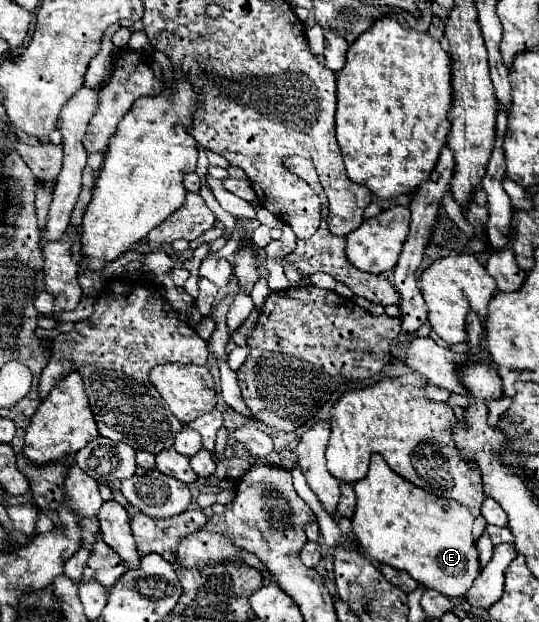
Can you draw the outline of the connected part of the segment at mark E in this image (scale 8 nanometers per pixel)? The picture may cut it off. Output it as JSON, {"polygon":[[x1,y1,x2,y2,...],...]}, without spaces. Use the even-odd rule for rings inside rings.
{"polygon":[[381,455,371,457,369,473,363,481,355,483,355,493,357,493,357,509,351,519,351,525,361,547,371,559,391,565,393,569,407,571,419,585,435,589,449,599,463,597,469,591,475,577,481,573,481,565,475,547,475,537,471,533,475,517,469,513,469,509,465,509,465,505,453,499,441,499,433,493,415,487,413,483,393,473]]}

